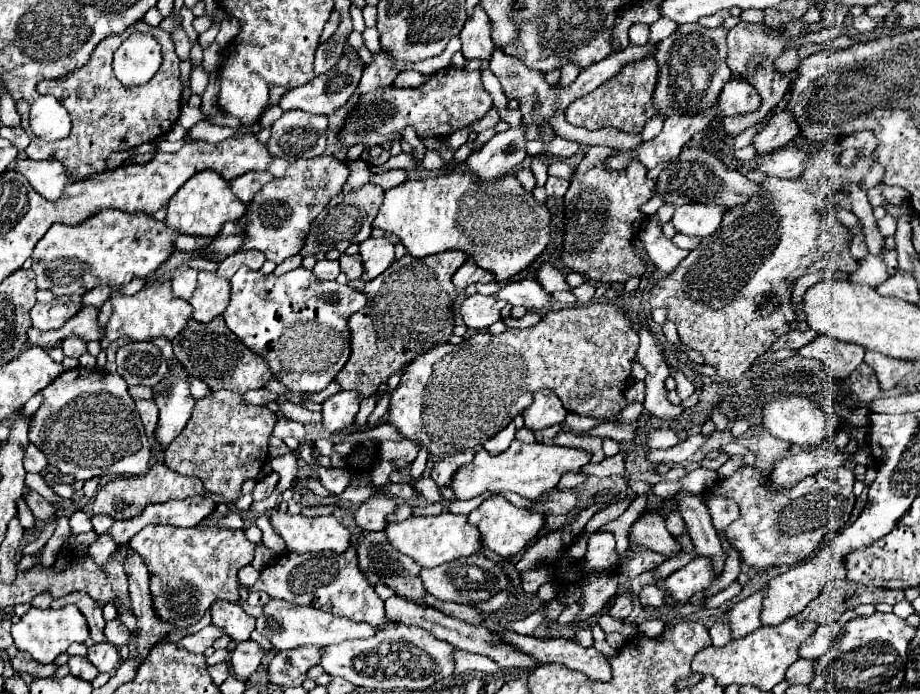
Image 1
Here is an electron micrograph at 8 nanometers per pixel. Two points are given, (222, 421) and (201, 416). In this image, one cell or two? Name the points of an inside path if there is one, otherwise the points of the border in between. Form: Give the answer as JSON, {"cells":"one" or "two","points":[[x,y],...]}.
{"cells":"one","points":[[212,421]]}

